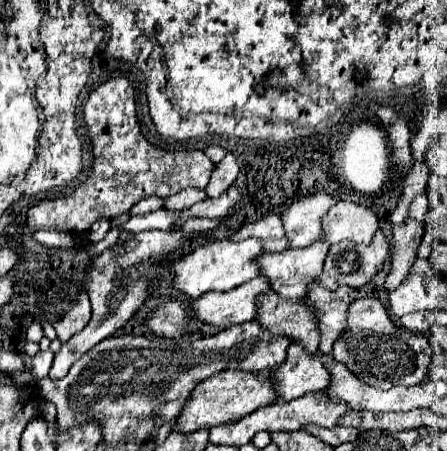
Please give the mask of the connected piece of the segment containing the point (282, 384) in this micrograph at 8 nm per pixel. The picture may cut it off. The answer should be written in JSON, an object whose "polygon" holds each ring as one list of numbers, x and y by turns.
{"polygon":[[293,342,287,350,285,362,273,370,271,382,277,402,289,402,293,398,305,396,307,392,317,392,329,386,329,372,321,362,319,352,307,354,299,342]]}

